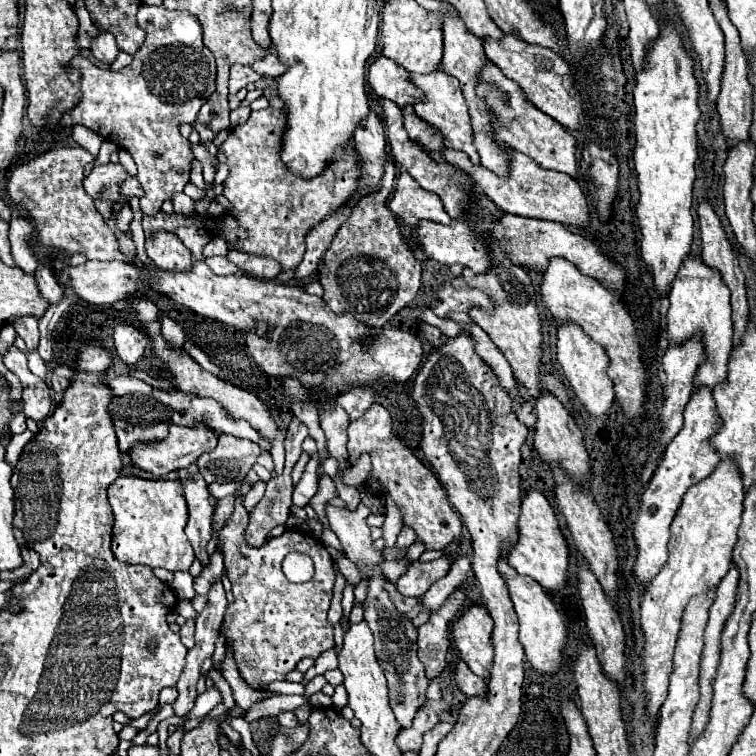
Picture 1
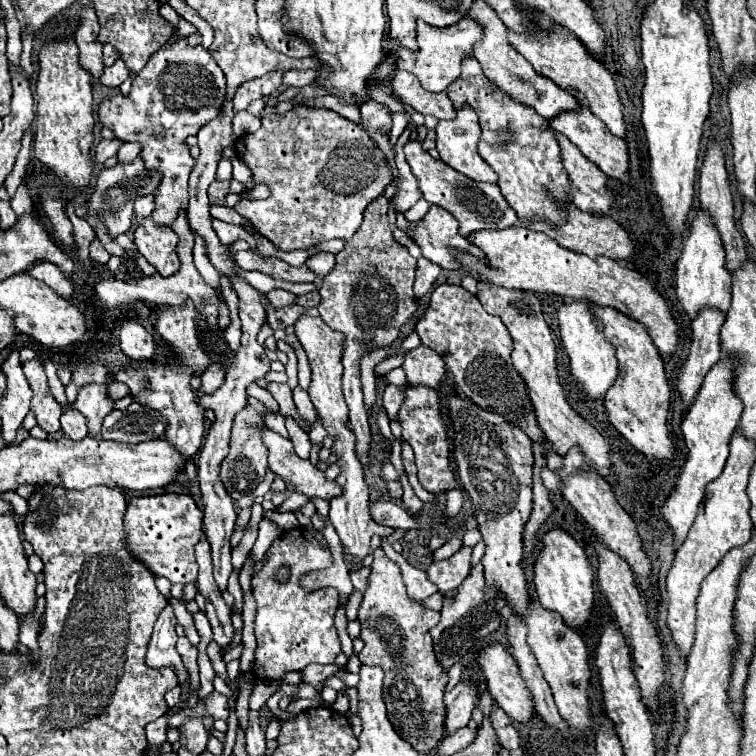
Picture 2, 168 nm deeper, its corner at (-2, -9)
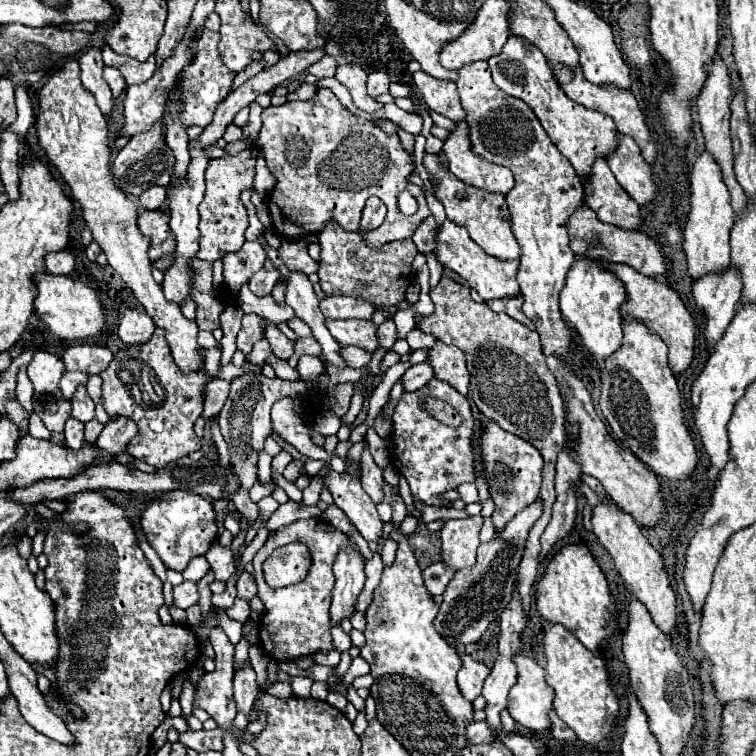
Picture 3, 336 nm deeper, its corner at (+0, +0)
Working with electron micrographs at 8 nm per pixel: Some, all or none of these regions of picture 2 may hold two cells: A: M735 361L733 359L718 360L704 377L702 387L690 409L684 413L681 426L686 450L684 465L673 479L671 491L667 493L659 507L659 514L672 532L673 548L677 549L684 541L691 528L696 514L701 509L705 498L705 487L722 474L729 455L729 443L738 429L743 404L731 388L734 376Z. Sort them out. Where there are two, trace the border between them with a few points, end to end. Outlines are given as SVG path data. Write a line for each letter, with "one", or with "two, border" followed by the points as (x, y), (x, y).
A: one

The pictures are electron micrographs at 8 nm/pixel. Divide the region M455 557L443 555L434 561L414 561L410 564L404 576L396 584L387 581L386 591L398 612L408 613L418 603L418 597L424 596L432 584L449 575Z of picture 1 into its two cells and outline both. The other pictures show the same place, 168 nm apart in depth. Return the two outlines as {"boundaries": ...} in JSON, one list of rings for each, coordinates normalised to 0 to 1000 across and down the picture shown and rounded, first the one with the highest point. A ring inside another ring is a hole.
{"boundaries":[[[[586,734],[574,742],[548,742],[534,762],[524,770],[526,783],[534,790],[553,791],[561,788],[571,772],[594,761],[602,737]]],[[[512,769],[509,772],[509,779],[511,782],[515,782],[515,787],[517,794],[520,794],[525,808],[532,810],[532,812],[540,811],[540,808],[546,806],[546,803],[549,803],[553,798],[553,791],[534,790],[534,787],[526,783],[526,778],[521,771]]]]}

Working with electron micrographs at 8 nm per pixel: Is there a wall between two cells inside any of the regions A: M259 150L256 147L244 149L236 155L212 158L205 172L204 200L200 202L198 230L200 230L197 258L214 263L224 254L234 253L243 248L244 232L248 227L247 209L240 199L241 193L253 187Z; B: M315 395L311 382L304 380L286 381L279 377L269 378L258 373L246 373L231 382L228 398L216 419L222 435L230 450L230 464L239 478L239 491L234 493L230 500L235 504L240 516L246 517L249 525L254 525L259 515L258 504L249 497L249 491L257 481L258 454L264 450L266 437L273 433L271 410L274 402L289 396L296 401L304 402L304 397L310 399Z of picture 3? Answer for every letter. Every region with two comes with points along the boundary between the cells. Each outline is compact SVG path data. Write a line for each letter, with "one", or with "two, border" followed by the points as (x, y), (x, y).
A: one
B: one

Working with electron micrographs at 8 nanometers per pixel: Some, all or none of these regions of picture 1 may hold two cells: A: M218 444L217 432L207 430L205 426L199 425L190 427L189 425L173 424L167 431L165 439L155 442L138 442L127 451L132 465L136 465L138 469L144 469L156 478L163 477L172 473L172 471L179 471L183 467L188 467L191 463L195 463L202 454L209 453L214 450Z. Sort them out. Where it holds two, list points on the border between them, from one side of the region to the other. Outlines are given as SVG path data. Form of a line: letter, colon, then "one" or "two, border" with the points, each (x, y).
A: one

